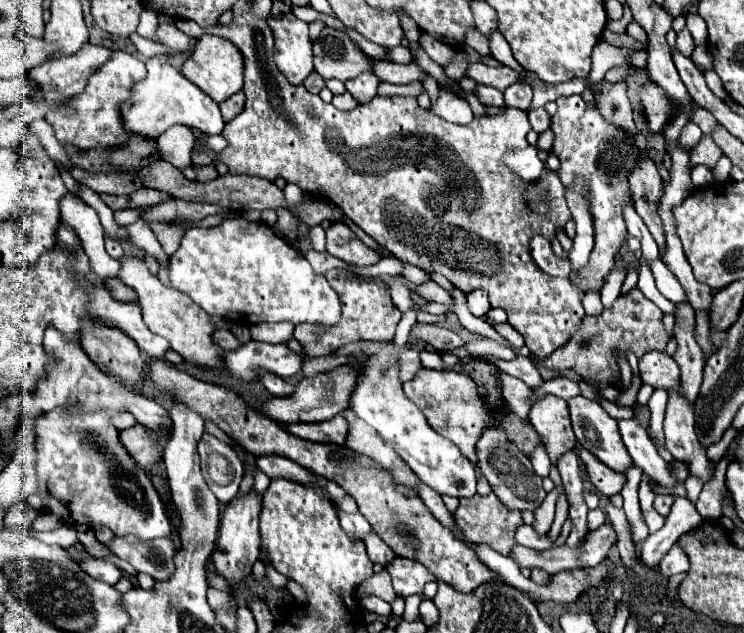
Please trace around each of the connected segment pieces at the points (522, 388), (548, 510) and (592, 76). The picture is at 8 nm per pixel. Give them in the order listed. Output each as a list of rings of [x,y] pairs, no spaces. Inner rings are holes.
[[[497,371],[499,373],[499,379],[501,379],[501,393],[503,393],[503,399],[511,405],[511,409],[521,417],[525,419],[529,415],[529,393],[533,393],[531,387],[527,387],[523,381],[503,373],[503,371]]]
[[[555,489],[553,493],[549,493],[549,495],[545,497],[545,501],[541,503],[541,507],[535,511],[535,531],[537,531],[537,533],[547,533],[547,531],[551,529],[557,495],[559,495],[559,491]]]
[[[601,41],[595,49],[593,49],[593,67],[589,73],[589,81],[603,81],[605,71],[609,71],[611,67],[631,67],[627,63],[627,57],[635,53],[631,49],[617,49],[613,45],[607,45],[605,41]]]

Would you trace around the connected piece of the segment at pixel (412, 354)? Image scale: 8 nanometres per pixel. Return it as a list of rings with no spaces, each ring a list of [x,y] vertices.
[[[405,349],[405,351],[401,351],[401,383],[409,381],[419,369],[421,369],[419,351],[417,349]]]

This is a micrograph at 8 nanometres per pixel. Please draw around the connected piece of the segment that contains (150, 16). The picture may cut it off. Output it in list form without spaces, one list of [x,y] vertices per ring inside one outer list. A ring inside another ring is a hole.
[[[145,9],[141,13],[141,21],[139,21],[139,27],[137,27],[137,33],[145,39],[151,39],[157,43],[157,37],[155,37],[155,31],[157,31],[157,13],[155,11],[149,11]]]

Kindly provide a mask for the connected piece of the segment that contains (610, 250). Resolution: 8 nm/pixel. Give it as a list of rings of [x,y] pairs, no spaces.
[[[571,95],[571,97],[559,97],[557,101],[557,113],[553,115],[551,121],[551,131],[555,133],[553,141],[553,153],[561,161],[559,179],[563,185],[571,185],[577,177],[581,177],[589,185],[591,193],[591,215],[595,223],[595,247],[589,257],[589,265],[577,273],[577,277],[569,277],[583,293],[587,289],[601,291],[605,277],[611,273],[615,265],[615,253],[619,251],[621,243],[627,239],[627,227],[623,221],[623,207],[633,203],[631,201],[631,191],[629,191],[629,171],[637,165],[641,157],[647,157],[645,151],[645,137],[637,133],[631,137],[623,129],[607,123],[595,103],[585,103],[581,95]]]

